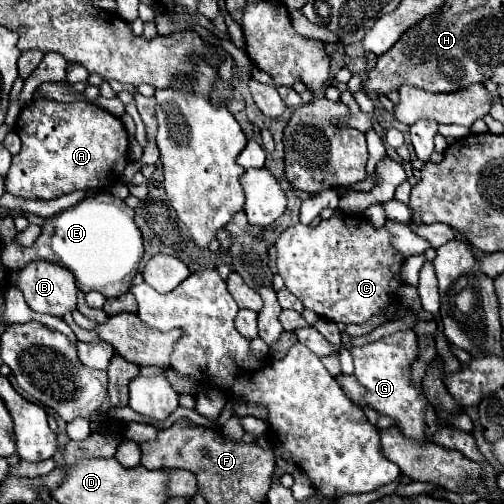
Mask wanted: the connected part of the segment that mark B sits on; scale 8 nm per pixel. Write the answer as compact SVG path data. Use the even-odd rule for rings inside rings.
M28 263L18 273L16 285L24 293L24 299L32 311L54 317L66 317L68 313L76 311L78 291L74 285L74 275L56 263Z

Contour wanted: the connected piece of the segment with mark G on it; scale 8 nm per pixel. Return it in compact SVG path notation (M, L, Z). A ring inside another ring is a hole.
M398 331L392 335L386 335L374 343L352 347L350 349L354 357L354 377L364 387L362 403L360 407L372 407L374 411L392 417L398 421L398 429L404 431L408 439L414 439L418 443L426 441L426 421L424 411L428 407L426 393L422 387L416 387L412 381L412 363L420 357L418 339L414 331Z

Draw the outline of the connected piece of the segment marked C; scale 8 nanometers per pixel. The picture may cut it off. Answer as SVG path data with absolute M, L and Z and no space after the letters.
M336 211L328 221L318 227L294 225L282 231L276 241L278 251L278 275L304 303L324 319L334 323L364 323L374 315L380 315L392 295L400 289L400 267L404 257L390 245L390 233L386 227L374 229L368 221L360 221L358 215L346 215Z

